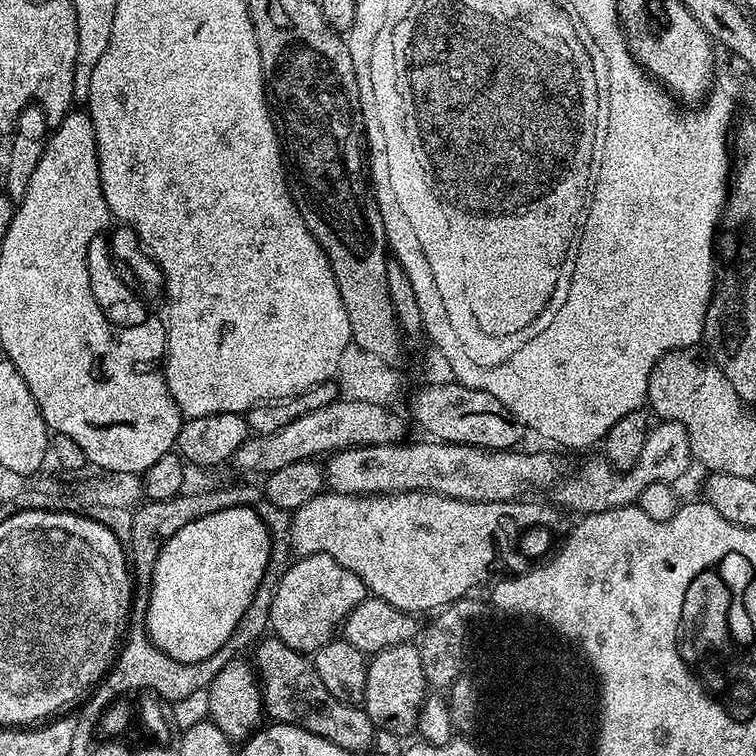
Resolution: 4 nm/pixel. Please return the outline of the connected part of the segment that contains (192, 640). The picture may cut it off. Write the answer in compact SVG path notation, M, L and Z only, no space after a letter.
M224 507L186 524L161 546L154 562L149 590L149 609L144 627L148 636L168 656L178 662L202 662L210 658L234 633L258 590L270 558L272 536L261 513L255 507Z

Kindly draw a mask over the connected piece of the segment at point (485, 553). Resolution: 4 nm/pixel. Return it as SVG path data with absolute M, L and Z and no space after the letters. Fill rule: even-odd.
M325 490L310 498L306 506L291 513L290 538L297 557L310 554L330 554L346 570L358 574L371 595L390 602L398 610L421 614L431 608L443 609L465 599L471 588L484 580L488 567L499 558L500 552L513 547L513 538L540 525L552 526L557 509L551 503L531 504L531 499L502 502L470 502L440 496L436 492L391 492L388 496L351 496Z

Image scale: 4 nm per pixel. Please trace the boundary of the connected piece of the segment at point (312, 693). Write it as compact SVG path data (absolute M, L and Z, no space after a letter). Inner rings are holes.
M274 634L261 639L255 650L254 667L264 699L264 714L269 721L305 728L310 734L318 734L318 738L326 738L326 742L334 742L334 746L342 746L342 750L350 750L353 754L373 747L377 727L372 719L365 714L363 707L338 702L338 698L322 686L318 670L314 670L305 653L290 650L290 646Z

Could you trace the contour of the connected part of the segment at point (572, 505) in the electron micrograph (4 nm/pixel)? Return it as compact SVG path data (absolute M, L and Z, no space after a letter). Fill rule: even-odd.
M666 420L656 425L648 433L648 444L642 450L642 458L638 458L638 462L634 462L634 466L630 466L630 470L618 472L612 467L609 460L604 459L603 455L596 454L592 456L572 477L561 479L558 487L555 489L555 503L561 509L569 508L572 512L580 512L581 517L589 516L595 512L602 510L614 510L615 508L626 508L635 505L639 501L642 490L646 490L646 486L650 486L650 482L666 482L675 485L676 480L680 480L688 472L688 467L693 467L694 461L692 451L690 450L690 438L686 434L686 430L678 422Z

